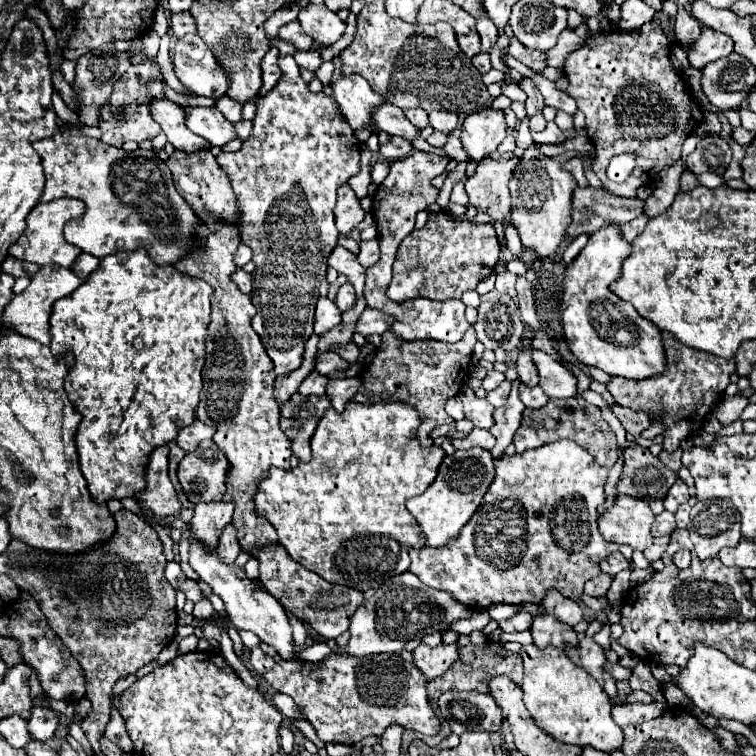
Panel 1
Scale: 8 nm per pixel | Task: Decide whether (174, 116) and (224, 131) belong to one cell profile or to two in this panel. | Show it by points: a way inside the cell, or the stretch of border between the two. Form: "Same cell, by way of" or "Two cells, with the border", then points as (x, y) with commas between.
Two cells, with the border (184, 109), (187, 129), (202, 137), (209, 147)

